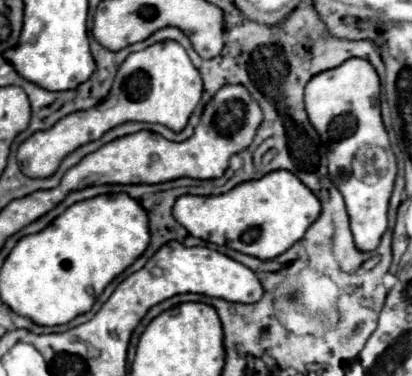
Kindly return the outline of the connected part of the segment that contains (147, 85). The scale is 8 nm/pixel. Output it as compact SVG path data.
M178 41L154 43L142 51L130 53L120 65L108 97L86 111L70 113L62 117L52 129L44 133L34 133L28 137L16 153L20 171L26 177L50 177L58 169L60 161L84 143L100 139L108 129L126 121L148 121L170 127L172 131L182 131L202 97L202 77L192 65L184 47Z

